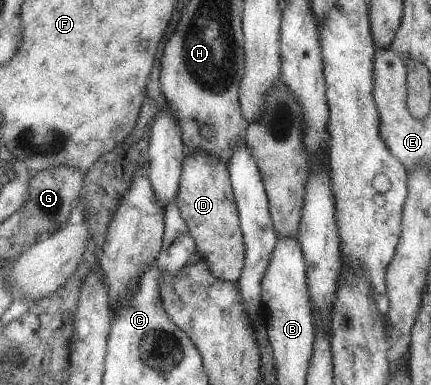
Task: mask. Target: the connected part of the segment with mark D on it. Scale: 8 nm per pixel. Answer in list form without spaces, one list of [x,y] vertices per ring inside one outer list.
[[[202,151],[186,152],[175,203],[195,244],[194,258],[203,260],[218,280],[236,282],[244,260],[242,233],[227,166]]]

